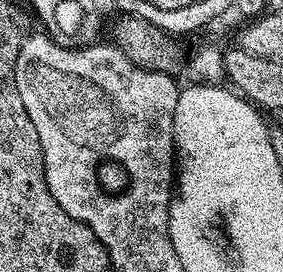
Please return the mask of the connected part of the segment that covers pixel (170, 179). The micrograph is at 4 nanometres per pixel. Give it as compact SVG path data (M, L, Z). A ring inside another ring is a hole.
M27 33L22 42L16 56L16 88L40 135L46 183L56 204L60 204L72 220L80 220L92 228L108 248L128 248L133 242L166 242L170 235L172 191L176 186L174 113L180 86L169 78L169 73L137 66L121 46L86 44L75 48L55 40L49 33L41 33ZM107 162L117 162L127 172L132 171L125 190L107 192L102 189L100 167Z

